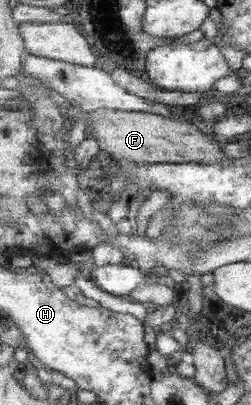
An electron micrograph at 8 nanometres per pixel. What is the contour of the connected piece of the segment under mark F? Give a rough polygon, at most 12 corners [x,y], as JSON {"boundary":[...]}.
{"boundary":[[94,111],[88,131],[117,162],[229,158],[197,123]]}

